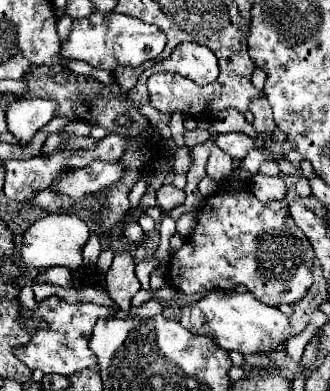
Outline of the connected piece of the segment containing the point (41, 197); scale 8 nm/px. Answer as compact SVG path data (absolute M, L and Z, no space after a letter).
M56 182L48 188L48 190L42 190L42 192L38 192L30 202L32 204L36 204L36 206L42 206L42 208L46 208L48 212L58 212L58 210L66 210L68 208L68 204L72 204L74 200L70 198L70 196L64 196L64 194L56 194L56 192L52 192L52 188L56 186Z

